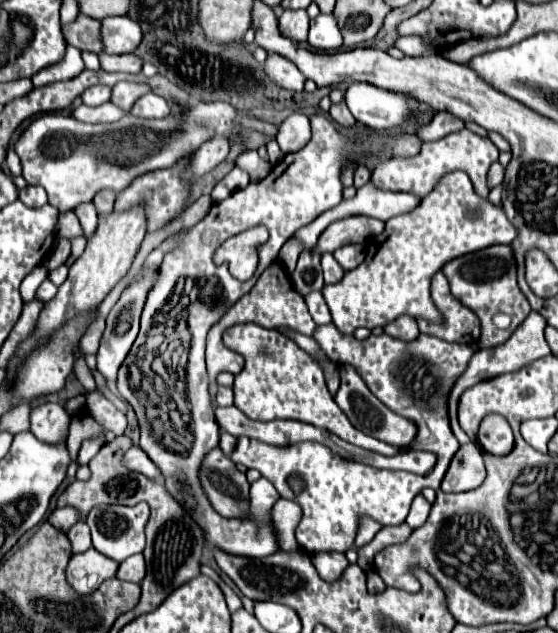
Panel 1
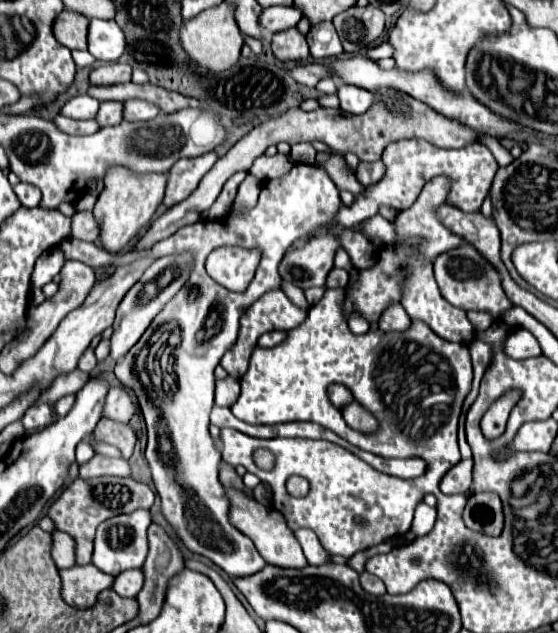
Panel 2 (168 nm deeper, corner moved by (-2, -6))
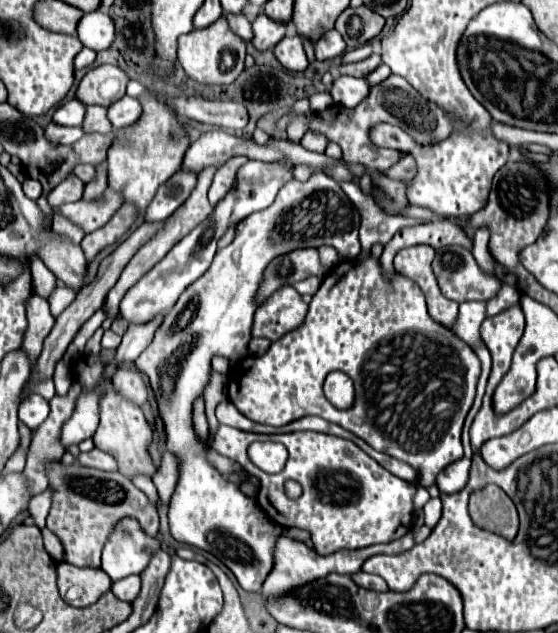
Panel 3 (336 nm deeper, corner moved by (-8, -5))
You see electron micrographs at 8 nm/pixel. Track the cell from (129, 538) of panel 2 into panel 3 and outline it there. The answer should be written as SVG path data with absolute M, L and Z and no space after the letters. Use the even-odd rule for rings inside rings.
M123 518L115 524L105 542L101 568L111 580L121 580L129 574L141 574L151 562L151 556L155 556L159 550L161 542L155 536L145 534L137 520Z

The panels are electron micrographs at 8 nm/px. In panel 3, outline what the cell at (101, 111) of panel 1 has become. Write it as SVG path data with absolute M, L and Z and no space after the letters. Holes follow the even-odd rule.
M51 122L45 128L45 134L51 142L55 144L73 144L77 142L85 132L81 126L55 126L55 122Z

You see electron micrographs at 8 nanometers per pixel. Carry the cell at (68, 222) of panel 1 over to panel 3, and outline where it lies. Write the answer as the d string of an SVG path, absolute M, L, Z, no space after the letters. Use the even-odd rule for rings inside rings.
M99 164L95 170L97 170L97 180L85 186L83 200L101 198L101 196L103 196L103 192L105 192L105 188L107 188L107 170L105 170L105 164Z

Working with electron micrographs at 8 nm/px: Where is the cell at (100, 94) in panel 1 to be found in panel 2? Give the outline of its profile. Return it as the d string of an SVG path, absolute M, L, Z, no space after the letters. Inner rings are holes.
M85 93L85 95L77 95L69 99L61 107L59 115L65 115L69 119L93 119L97 115L97 107L99 107L99 101Z

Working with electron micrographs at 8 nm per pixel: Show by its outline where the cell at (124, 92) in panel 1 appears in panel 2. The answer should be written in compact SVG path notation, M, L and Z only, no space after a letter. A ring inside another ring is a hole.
M103 101L99 105L99 111L97 111L95 119L97 119L97 123L101 123L99 127L121 123L121 103L117 103L117 101Z

